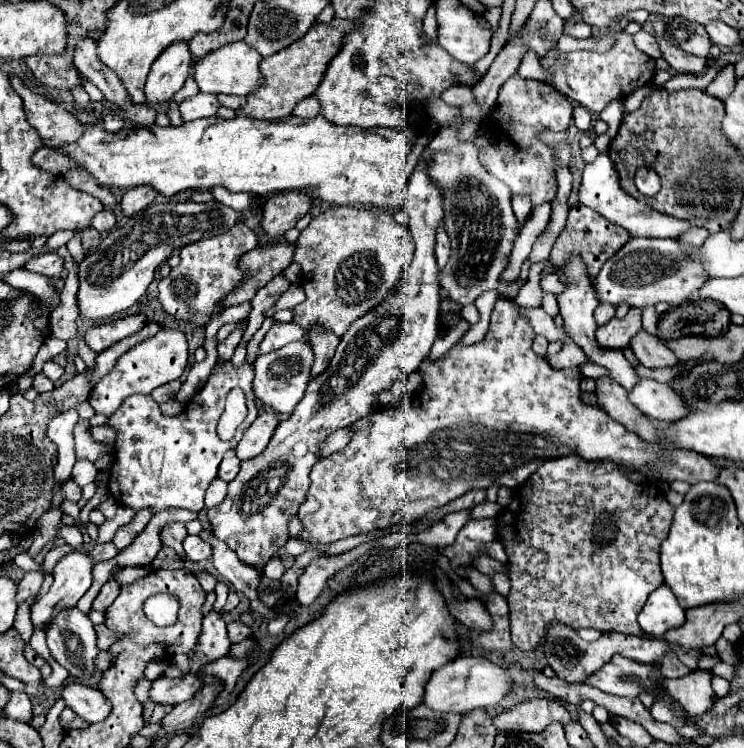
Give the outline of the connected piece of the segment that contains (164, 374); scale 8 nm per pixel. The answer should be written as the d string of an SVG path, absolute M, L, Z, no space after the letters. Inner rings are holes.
M163 328L159 334L155 334L153 338L145 340L137 346L133 346L127 354L123 354L119 358L117 366L91 390L89 404L93 406L93 410L97 414L109 416L121 406L121 402L127 396L151 394L157 386L163 386L167 382L181 378L183 370L187 368L187 358L189 358L189 350L187 350L187 340L185 340L183 332Z

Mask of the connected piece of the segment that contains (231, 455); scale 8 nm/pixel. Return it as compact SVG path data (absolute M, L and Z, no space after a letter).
M229 450L225 454L221 466L219 466L219 478L225 480L225 482L231 482L237 476L237 472L239 472L239 464L241 464L241 460L237 458L235 450Z

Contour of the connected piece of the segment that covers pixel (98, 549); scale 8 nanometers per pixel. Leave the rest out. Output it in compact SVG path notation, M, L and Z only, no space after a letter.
M107 542L107 544L97 544L89 554L91 554L91 558L93 558L95 562L103 562L103 560L113 558L113 556L117 554L117 548L115 548L111 542Z

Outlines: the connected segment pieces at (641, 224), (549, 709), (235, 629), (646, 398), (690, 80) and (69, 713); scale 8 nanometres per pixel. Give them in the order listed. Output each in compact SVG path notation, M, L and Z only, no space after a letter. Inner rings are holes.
M607 152L599 154L595 162L585 166L583 182L581 182L581 188L579 188L579 202L593 208L595 212L605 216L609 222L613 222L621 228L627 228L627 232L633 238L641 236L641 238L673 238L673 240L677 240L679 234L693 228L693 224L689 224L687 220L679 220L675 216L657 212L651 206L647 206L645 202L639 202L633 196L629 196L627 192L623 192L623 188L619 184L619 174L617 174L617 170L615 170Z
M523 698L499 716L495 716L495 726L499 732L523 730L541 732L551 722L567 722L571 716L565 706L551 698Z
M235 620L235 622L227 624L227 632L229 632L229 640L233 644L237 644L237 642L241 642L241 640L245 640L245 638L251 636L251 628L245 626L241 620Z
M639 378L635 388L629 392L629 402L635 404L647 418L673 422L687 414L679 394L653 378Z
M709 68L707 74L699 74L699 76L693 76L693 74L673 74L669 82L665 82L661 88L673 92L673 90L679 90L679 88L701 88L705 90L705 86L717 76L717 70L715 68Z
M66 707L60 714L59 717L60 724L62 728L65 730L69 730L69 728L83 728L83 726L87 726L87 722L85 720L81 720L73 710Z

